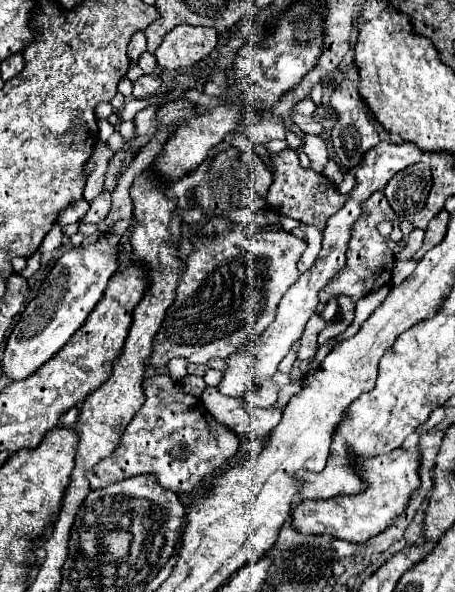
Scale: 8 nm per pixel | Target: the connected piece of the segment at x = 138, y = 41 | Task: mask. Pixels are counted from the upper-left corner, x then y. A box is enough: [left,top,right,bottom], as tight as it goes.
[128,31,146,61]

